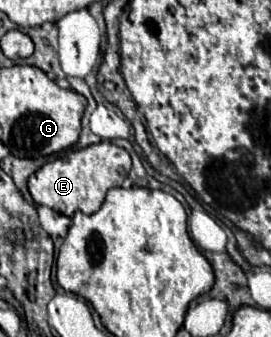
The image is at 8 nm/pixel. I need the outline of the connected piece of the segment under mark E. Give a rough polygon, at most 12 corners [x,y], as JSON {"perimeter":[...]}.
{"perimeter":[[111,141],[67,153],[29,177],[37,205],[93,215],[131,157]]}

